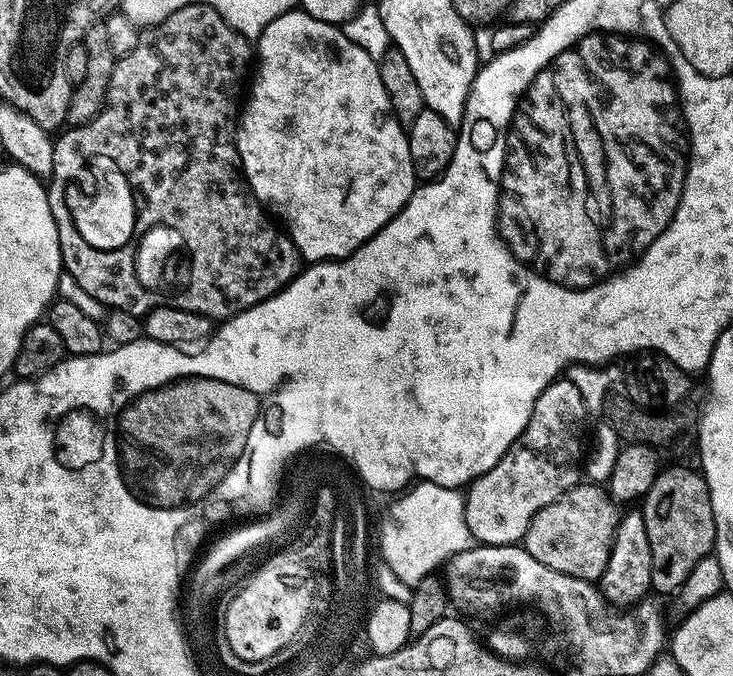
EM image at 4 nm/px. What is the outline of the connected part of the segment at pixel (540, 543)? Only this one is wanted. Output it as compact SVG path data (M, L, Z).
M581 482L570 491L562 493L557 500L550 502L530 522L528 532L524 535L522 546L533 556L542 562L542 566L550 566L550 570L558 570L567 576L573 576L579 580L599 581L606 570L606 562L610 558L610 550L616 533L618 519L617 505L603 487L596 484Z

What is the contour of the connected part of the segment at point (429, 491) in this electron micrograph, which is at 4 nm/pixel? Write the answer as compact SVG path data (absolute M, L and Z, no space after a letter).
M416 482L388 508L380 524L380 552L388 568L409 586L427 581L436 567L447 565L453 556L473 547L474 541L466 526L465 493L455 488Z

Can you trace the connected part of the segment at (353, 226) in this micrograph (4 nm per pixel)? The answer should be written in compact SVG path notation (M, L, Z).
M291 10L282 14L270 22L260 34L258 63L254 68L254 79L251 81L250 91L243 101L240 119L236 125L236 149L252 193L256 195L256 199L261 204L267 206L271 211L273 208L280 215L279 223L286 229L286 235L294 241L301 257L308 262L342 260L350 253L357 252L369 238L378 234L378 230L382 230L382 226L389 224L403 210L418 187L416 168L410 158L408 134L405 125L401 124L399 118L392 113L386 86L382 86L377 57L366 54L366 50L362 50L362 46L352 42L337 25L322 22L318 18L306 14L303 10Z

